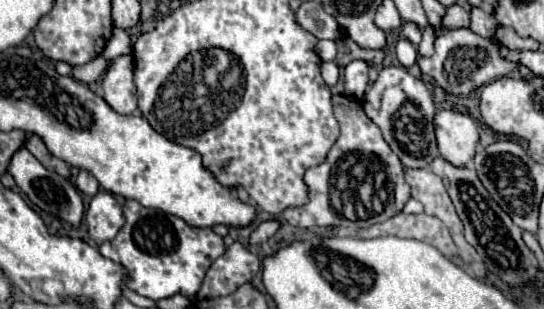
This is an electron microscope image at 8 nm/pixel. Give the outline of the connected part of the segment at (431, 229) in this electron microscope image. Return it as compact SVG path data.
M397 213L383 223L377 223L373 227L357 231L359 239L373 239L373 237L383 237L383 235L413 237L413 239L425 241L425 243L433 245L435 249L439 249L445 257L453 259L457 265L465 267L463 261L459 259L459 253L457 253L457 247L455 247L451 235L449 235L449 229L437 217L431 217L431 215L425 215L425 213L421 213L421 215Z

